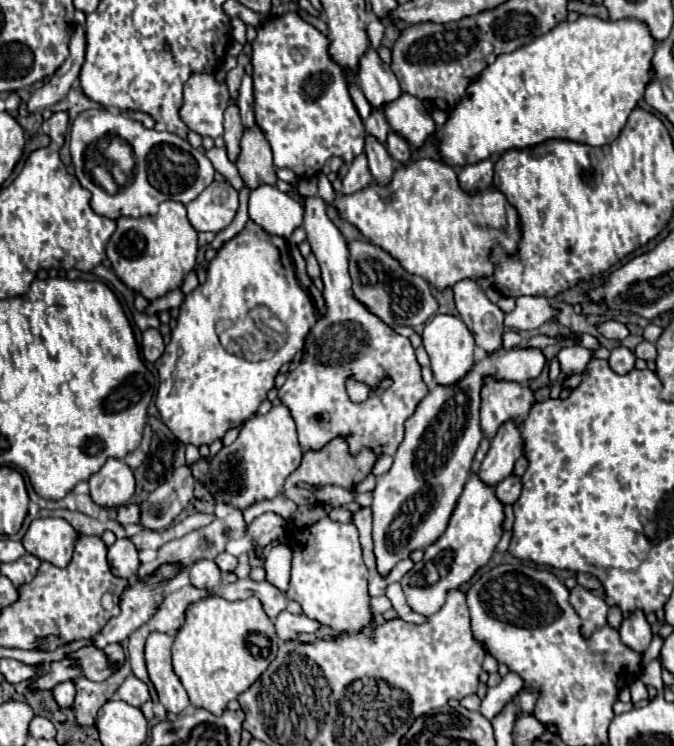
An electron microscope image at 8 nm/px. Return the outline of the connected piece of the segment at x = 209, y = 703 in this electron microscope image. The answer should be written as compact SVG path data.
M208 596L188 608L186 622L178 630L172 646L172 668L186 688L192 706L220 716L230 700L236 700L238 694L248 690L260 678L274 658L276 646L272 644L262 656L254 656L250 650L250 636L278 642L274 624L264 614L258 598L228 602L224 598Z

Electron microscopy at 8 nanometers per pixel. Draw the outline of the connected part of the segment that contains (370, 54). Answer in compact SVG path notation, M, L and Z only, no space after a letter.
M368 48L358 62L358 84L372 106L382 108L384 102L400 96L396 76L392 74L390 66L380 60L374 48Z

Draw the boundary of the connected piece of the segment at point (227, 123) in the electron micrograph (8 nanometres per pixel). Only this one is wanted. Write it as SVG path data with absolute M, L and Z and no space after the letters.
M230 98L228 108L224 110L224 140L226 140L226 150L228 150L228 158L236 160L236 154L240 152L240 134L244 132L242 120L240 120L240 112L236 106L236 100Z

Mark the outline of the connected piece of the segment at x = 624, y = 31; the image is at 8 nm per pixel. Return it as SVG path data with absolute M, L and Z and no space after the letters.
M580 16L576 22L560 22L530 44L520 46L510 54L500 54L468 84L464 98L460 98L454 110L448 112L444 126L434 132L440 160L448 166L468 166L486 160L492 154L502 154L514 148L532 148L554 138L588 146L606 146L618 138L628 114L644 96L644 86L648 84L648 78L652 78L652 54L654 38L642 22L604 22L596 16Z

